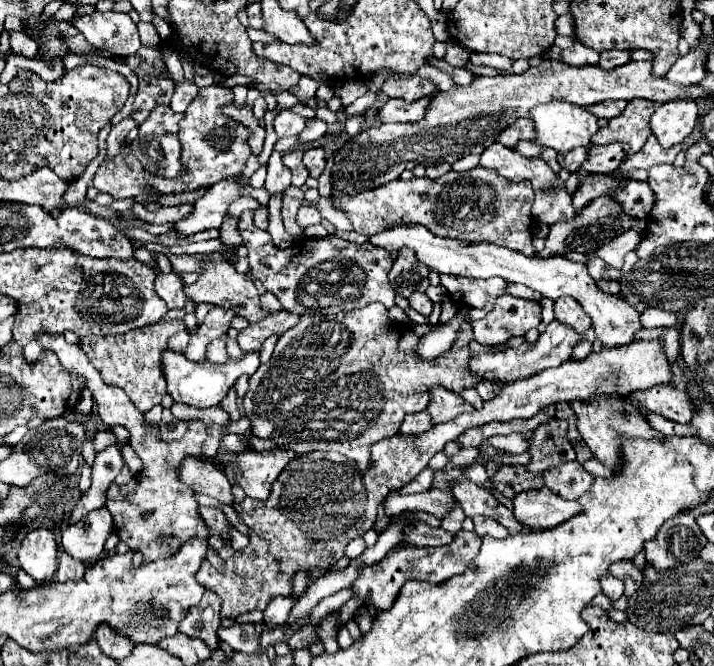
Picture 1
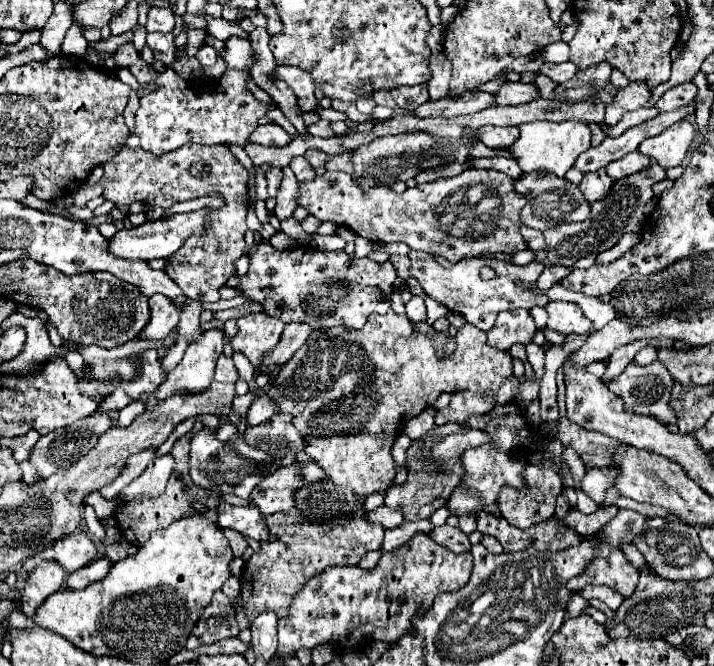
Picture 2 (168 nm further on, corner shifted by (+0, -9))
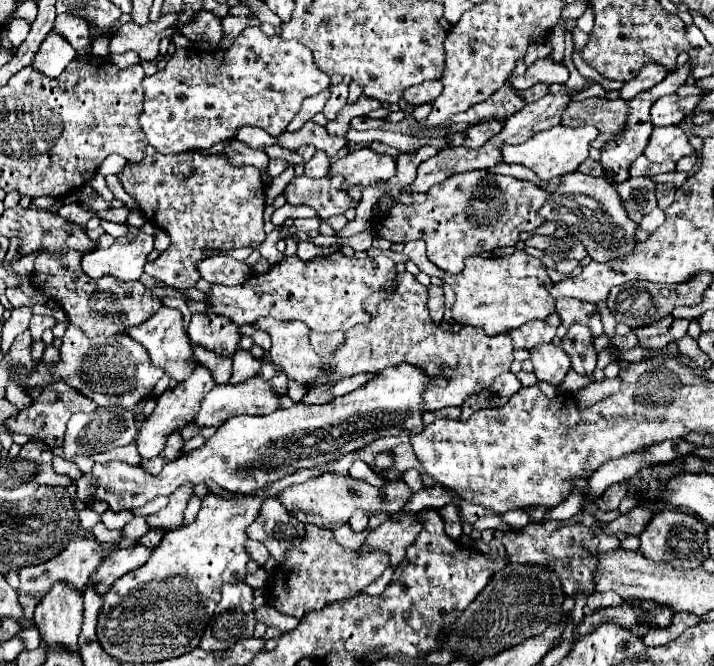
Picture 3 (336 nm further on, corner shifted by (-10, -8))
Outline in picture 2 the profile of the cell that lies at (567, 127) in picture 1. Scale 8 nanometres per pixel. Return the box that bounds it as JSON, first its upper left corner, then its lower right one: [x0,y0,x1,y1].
[513,120,591,178]

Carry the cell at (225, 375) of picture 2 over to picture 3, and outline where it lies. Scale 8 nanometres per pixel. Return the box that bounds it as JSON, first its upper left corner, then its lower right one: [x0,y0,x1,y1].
[231,351,263,383]

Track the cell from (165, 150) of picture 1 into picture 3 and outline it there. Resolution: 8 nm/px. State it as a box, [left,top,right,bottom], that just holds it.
[141,27,329,153]

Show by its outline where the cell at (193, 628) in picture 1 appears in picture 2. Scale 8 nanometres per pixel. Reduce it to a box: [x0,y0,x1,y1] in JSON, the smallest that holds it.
[185,590,239,650]

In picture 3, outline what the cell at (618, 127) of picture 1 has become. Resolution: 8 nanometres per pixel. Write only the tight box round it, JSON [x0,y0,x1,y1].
[619,63,669,99]

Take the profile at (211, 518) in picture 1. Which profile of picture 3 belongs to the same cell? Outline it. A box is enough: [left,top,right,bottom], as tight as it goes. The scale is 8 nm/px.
[247,539,269,567]

